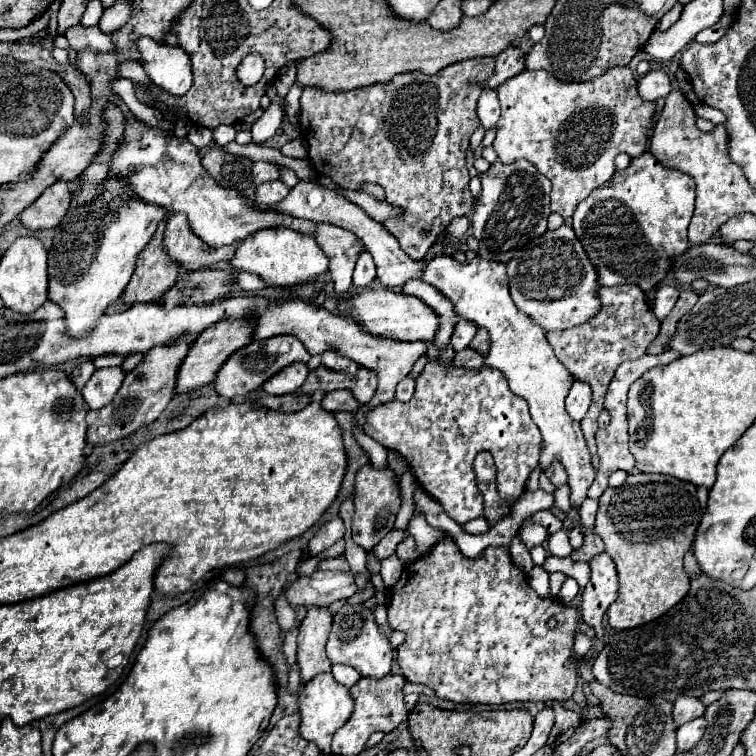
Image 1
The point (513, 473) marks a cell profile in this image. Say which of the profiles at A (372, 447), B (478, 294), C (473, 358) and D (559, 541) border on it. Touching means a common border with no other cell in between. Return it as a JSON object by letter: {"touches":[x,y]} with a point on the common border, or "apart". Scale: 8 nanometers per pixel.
{"A":{"touches":[374,439]},"B":{"touches":[527,406]},"C":{"touches":[465,367]},"D":"apart"}

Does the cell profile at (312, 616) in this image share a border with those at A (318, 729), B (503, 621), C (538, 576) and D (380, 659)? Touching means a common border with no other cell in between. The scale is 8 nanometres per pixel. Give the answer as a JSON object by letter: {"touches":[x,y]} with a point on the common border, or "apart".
{"A":{"touches":[316,675]},"B":"apart","C":"apart","D":{"touches":[326,642]}}

